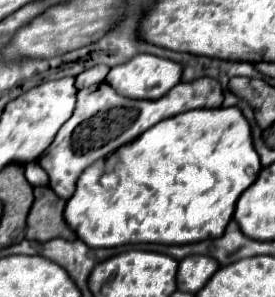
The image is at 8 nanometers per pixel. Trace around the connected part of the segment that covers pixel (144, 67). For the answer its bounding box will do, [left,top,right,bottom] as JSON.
[105,54,183,100]

